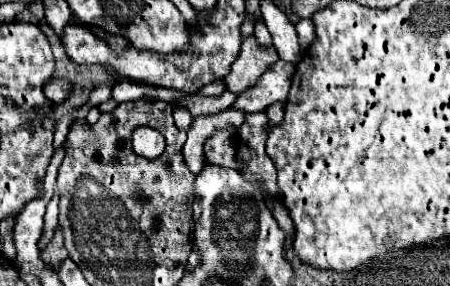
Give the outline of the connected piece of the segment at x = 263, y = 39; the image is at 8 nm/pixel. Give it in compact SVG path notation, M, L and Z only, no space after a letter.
M261 21L255 25L255 39L257 39L257 43L261 45L261 47L271 47L273 45L273 39L271 39L271 35L269 35L269 31Z

